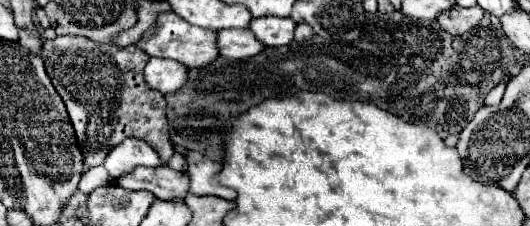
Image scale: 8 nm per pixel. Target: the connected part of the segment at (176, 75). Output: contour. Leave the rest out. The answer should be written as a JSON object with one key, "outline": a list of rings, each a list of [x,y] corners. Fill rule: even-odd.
{"outline":[[[150,58],[144,76],[150,88],[160,90],[162,94],[172,94],[184,86],[184,80],[188,80],[188,68],[176,60]]]}

